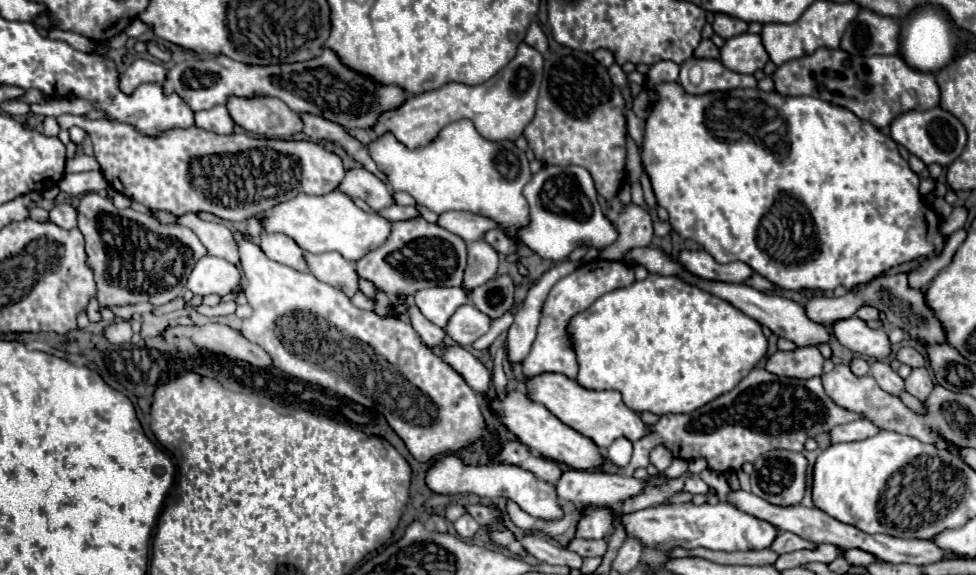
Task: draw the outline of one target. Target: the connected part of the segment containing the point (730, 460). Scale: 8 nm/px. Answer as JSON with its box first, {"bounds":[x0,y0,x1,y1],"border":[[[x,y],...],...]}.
{"bounds":[626,368,860,476],"border":[[[754,368],[734,390],[718,396],[706,406],[690,414],[666,414],[658,424],[648,426],[650,434],[634,444],[634,454],[626,474],[632,476],[634,468],[648,466],[648,454],[658,444],[666,446],[674,458],[692,460],[702,456],[716,472],[740,472],[742,464],[754,462],[768,450],[802,452],[808,438],[828,434],[834,426],[860,418],[860,414],[838,406],[824,392],[820,378],[782,378],[764,368]]]}

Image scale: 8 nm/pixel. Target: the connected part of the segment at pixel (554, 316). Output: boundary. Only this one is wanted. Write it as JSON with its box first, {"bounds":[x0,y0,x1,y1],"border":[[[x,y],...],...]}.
{"bounds":[522,258,634,380],"border":[[[596,258],[592,262],[582,264],[580,268],[576,268],[572,274],[560,278],[542,308],[542,318],[538,324],[538,336],[532,344],[532,350],[528,354],[528,358],[522,362],[522,374],[526,380],[540,376],[542,372],[560,372],[564,376],[568,376],[570,380],[576,378],[578,374],[578,362],[576,362],[576,354],[572,348],[572,342],[566,334],[566,324],[568,320],[578,314],[584,312],[594,300],[598,300],[602,294],[618,290],[618,288],[626,288],[630,284],[634,284],[634,268],[630,268],[624,262],[608,262],[604,258]]]}

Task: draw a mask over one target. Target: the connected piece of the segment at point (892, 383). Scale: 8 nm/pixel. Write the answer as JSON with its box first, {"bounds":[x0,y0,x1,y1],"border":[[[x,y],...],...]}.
{"bounds":[870,362,904,396],"border":[[[874,362],[870,366],[870,374],[874,376],[874,380],[878,382],[878,386],[892,394],[892,396],[900,396],[904,392],[904,380],[898,376],[898,372],[894,372],[888,364],[884,362]]]}

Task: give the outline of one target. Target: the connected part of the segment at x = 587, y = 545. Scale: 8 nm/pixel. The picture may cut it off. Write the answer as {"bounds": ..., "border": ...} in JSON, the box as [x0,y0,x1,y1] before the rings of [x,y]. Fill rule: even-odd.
{"bounds":[568,538,606,556],"border":[[[572,538],[568,542],[568,550],[580,554],[580,556],[602,556],[606,552],[606,540],[584,540],[584,538]]]}

